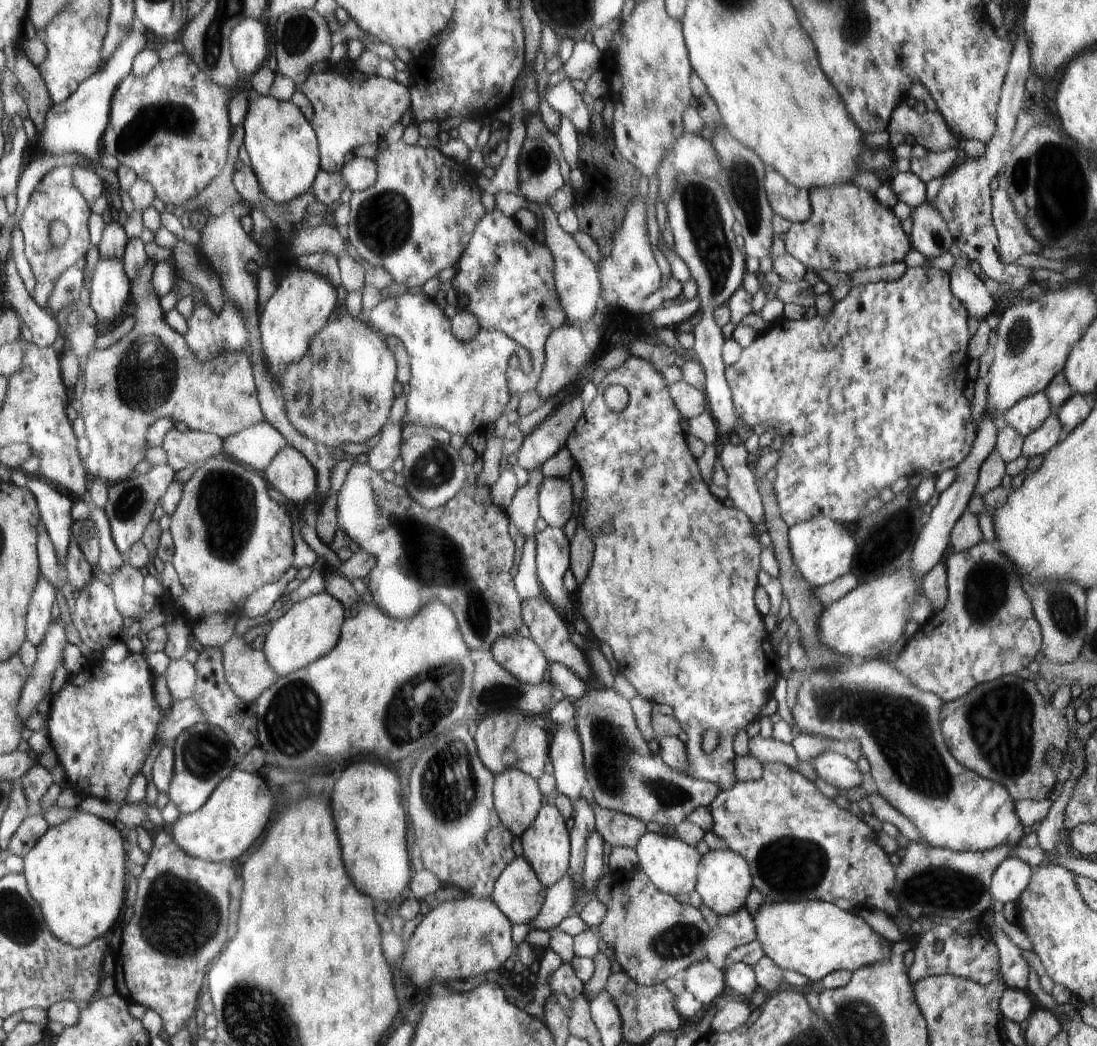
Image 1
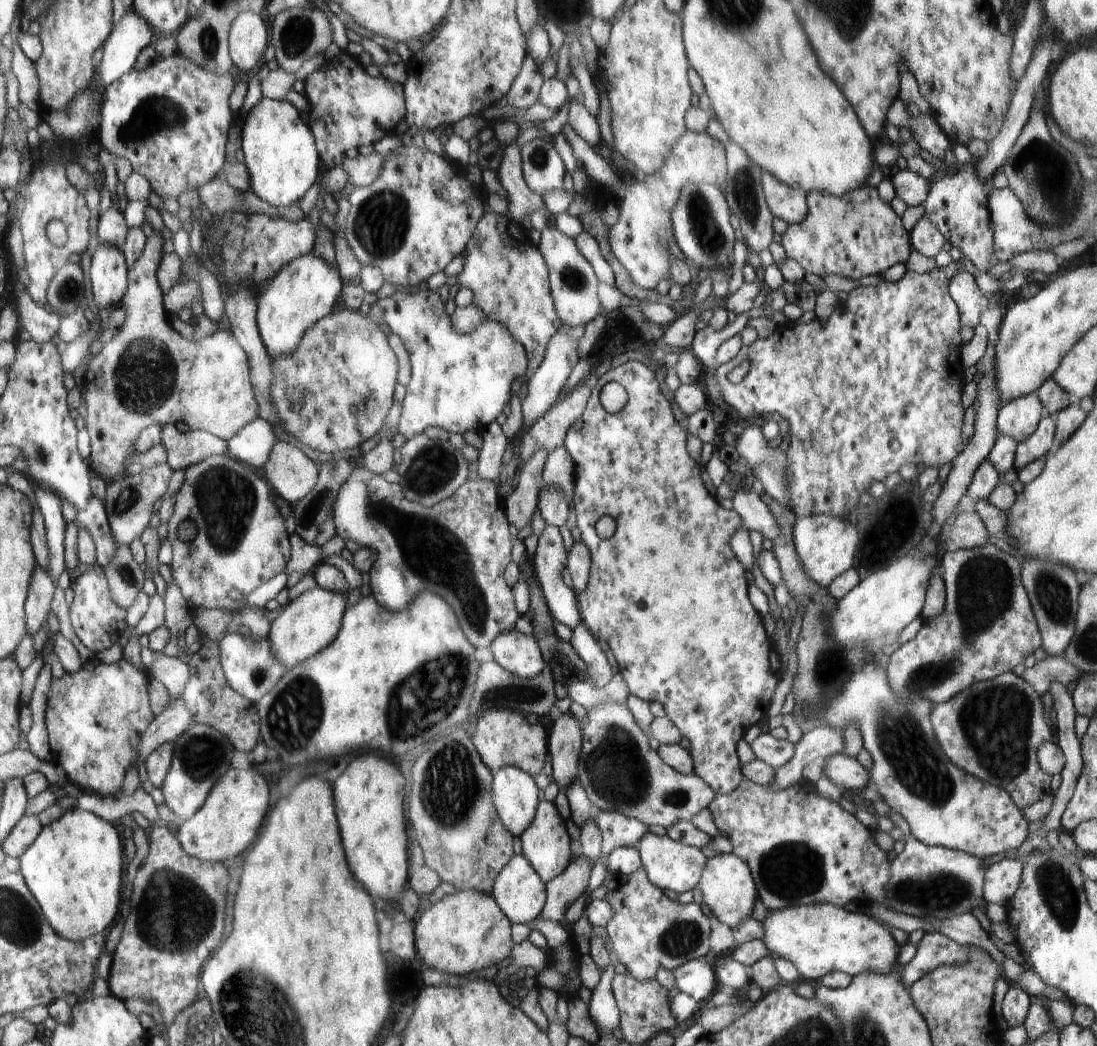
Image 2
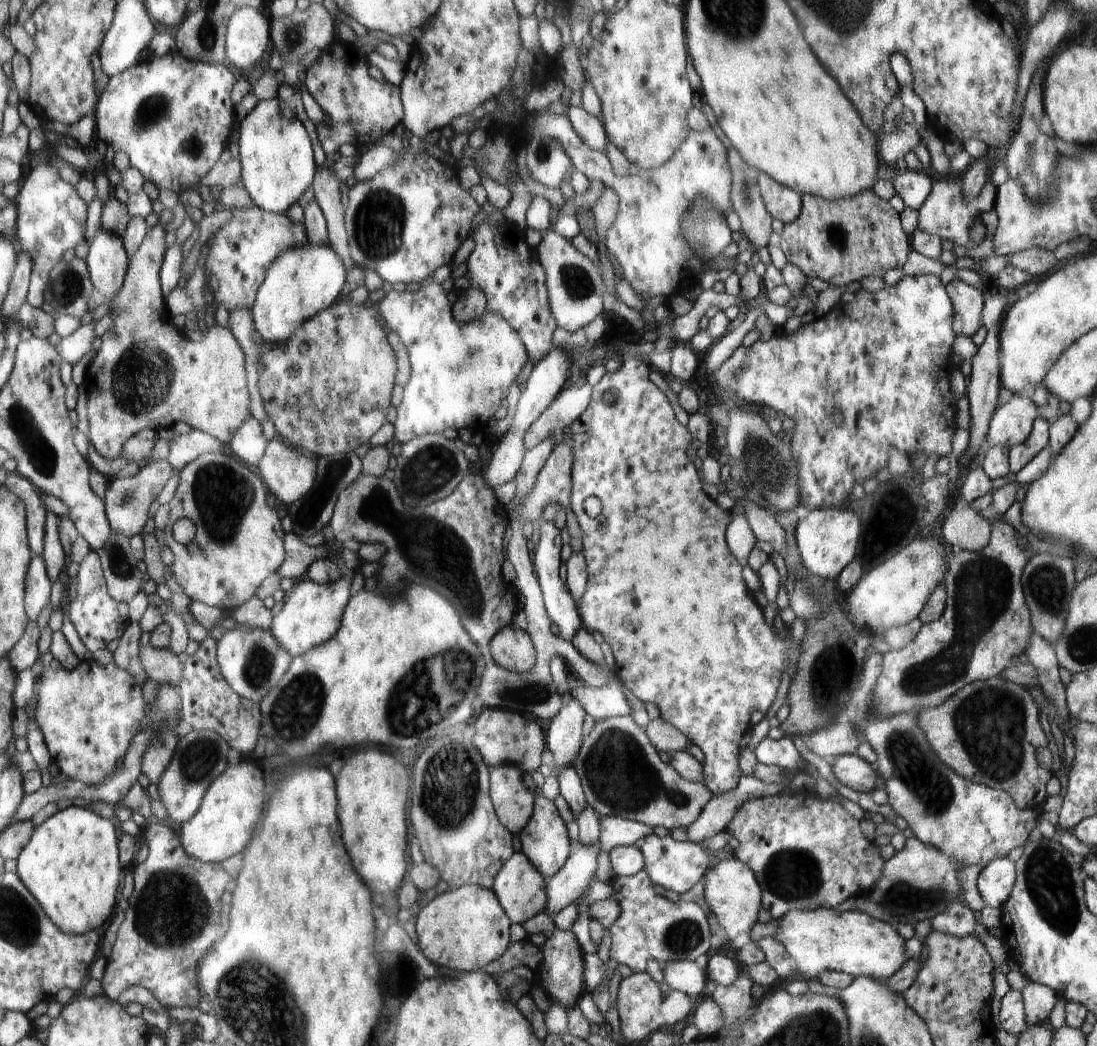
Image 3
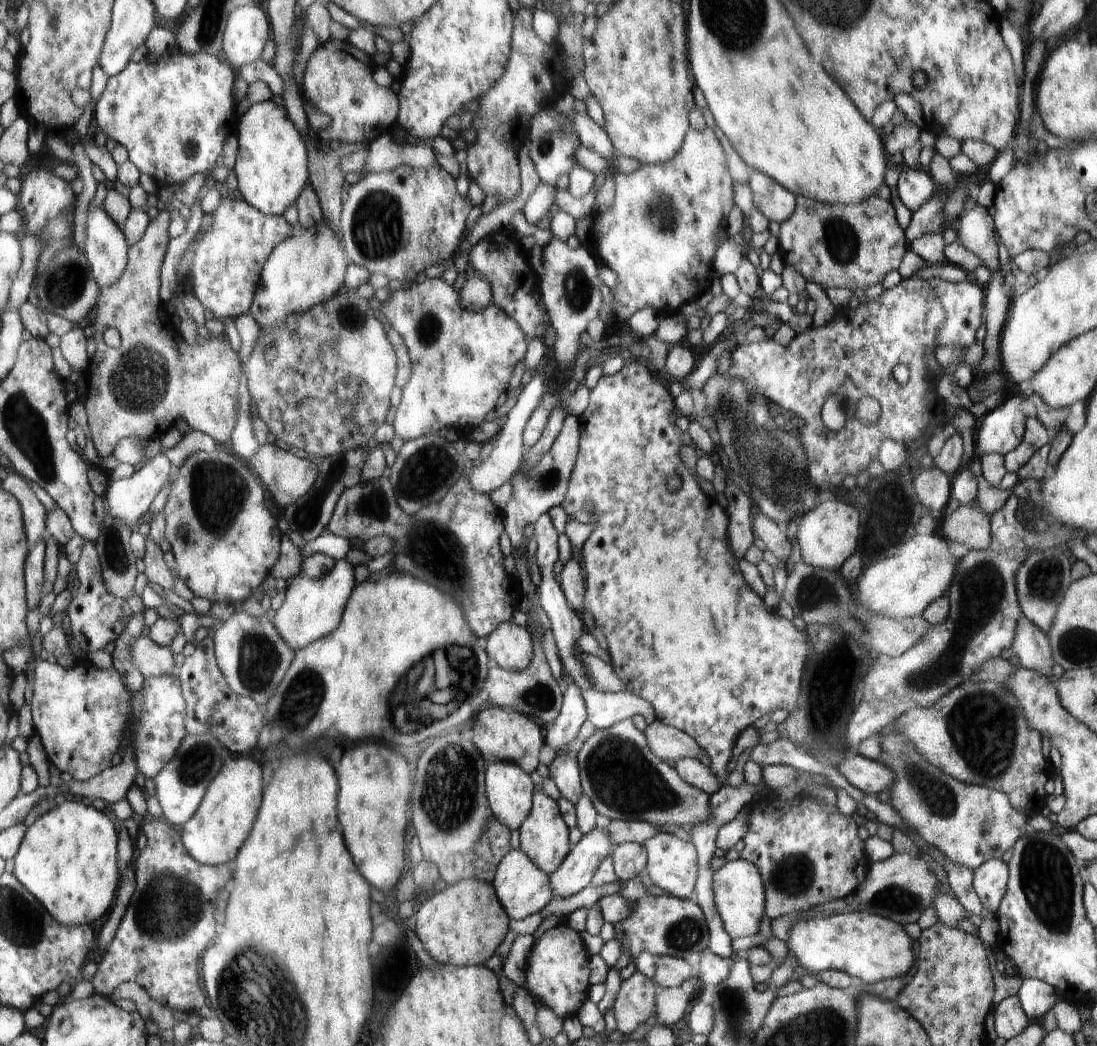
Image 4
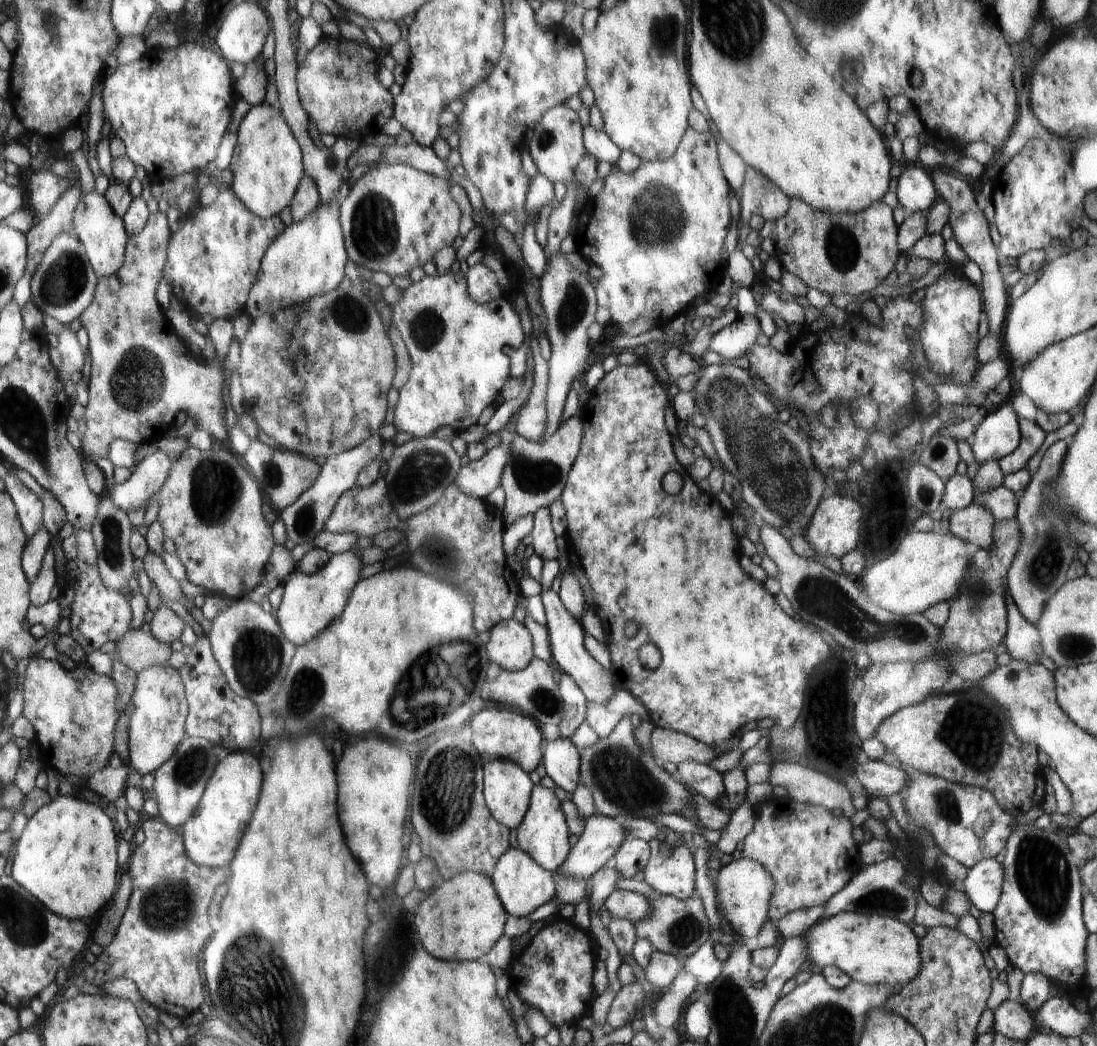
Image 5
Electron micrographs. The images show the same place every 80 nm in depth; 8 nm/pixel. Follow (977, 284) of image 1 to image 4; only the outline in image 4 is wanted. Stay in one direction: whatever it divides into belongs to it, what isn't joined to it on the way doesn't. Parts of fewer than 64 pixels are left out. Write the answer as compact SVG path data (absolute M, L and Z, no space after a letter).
M944 279L934 288L947 312L945 325L937 334L936 347L953 344L956 349L960 345L971 345L982 324L982 290L974 282L953 283Z

